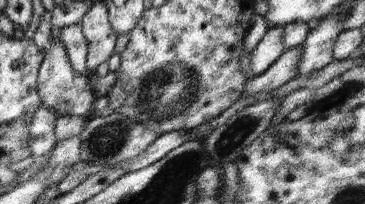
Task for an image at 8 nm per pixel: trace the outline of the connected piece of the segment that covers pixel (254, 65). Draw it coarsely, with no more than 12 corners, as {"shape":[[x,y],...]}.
{"shape":[[269,27],[251,54],[264,74],[286,49],[283,27]]}

